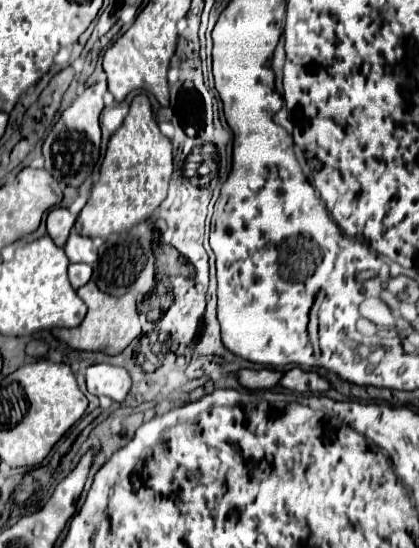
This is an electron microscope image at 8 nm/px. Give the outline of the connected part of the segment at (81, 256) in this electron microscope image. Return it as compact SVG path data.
M75 229L71 231L63 249L71 263L89 263L91 265L97 259L97 247L95 247L93 239L79 235Z

